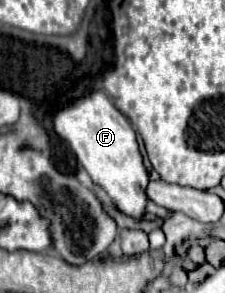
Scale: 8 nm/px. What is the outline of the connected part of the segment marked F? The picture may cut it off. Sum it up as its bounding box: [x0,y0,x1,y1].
[55,90,149,220]

